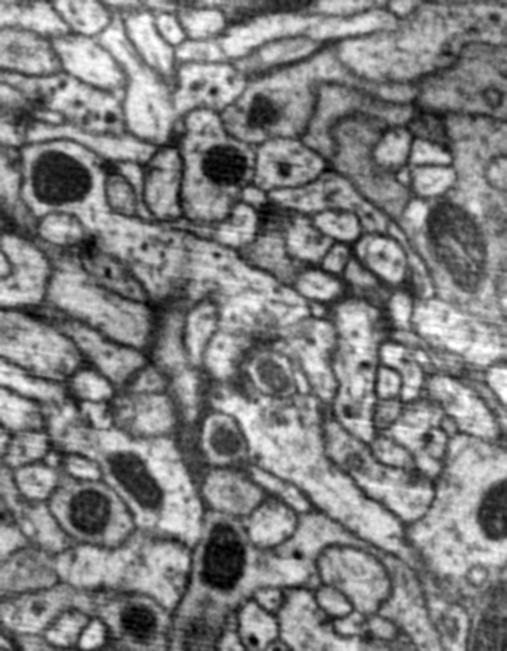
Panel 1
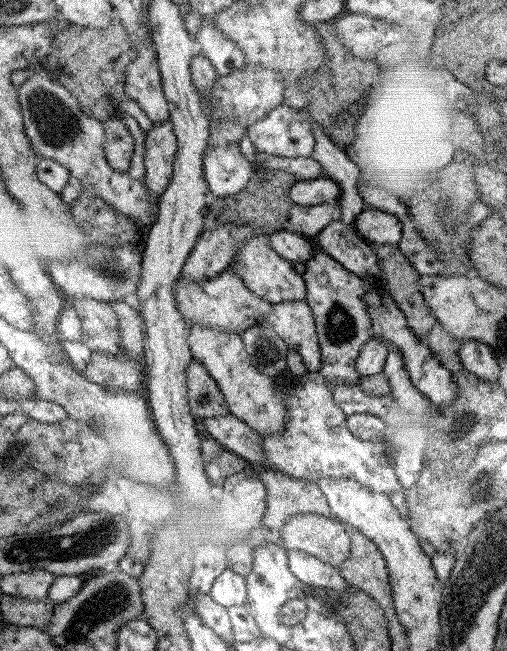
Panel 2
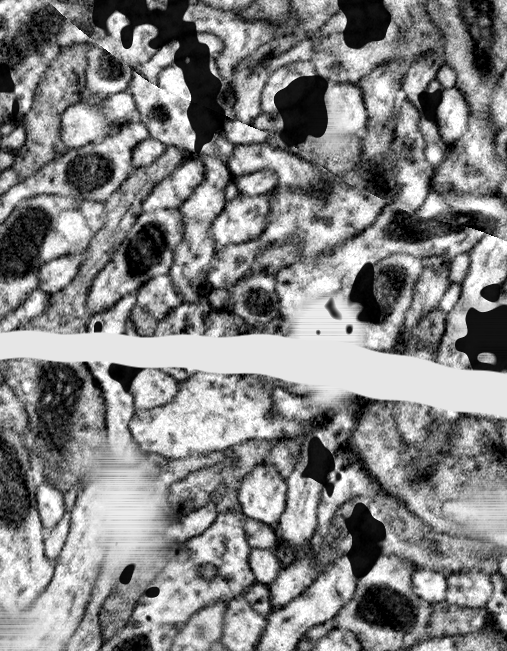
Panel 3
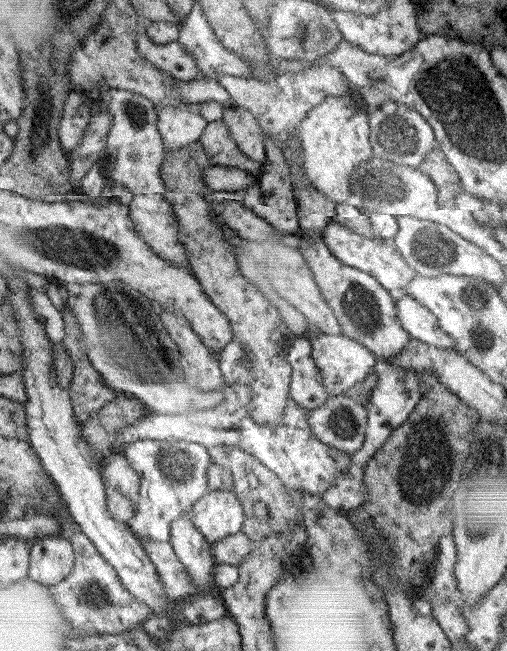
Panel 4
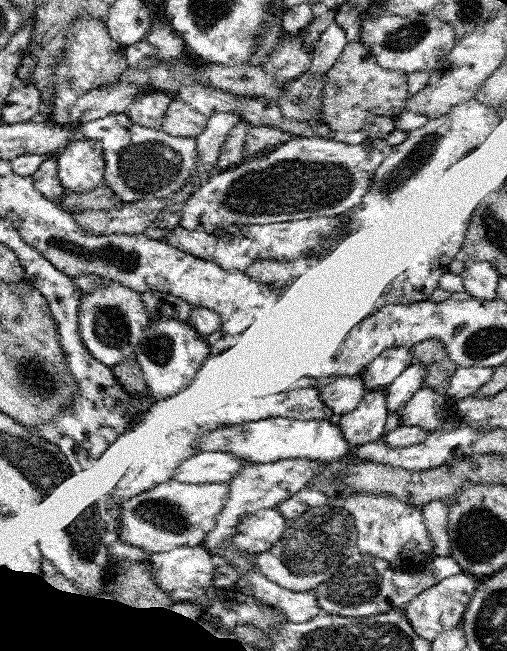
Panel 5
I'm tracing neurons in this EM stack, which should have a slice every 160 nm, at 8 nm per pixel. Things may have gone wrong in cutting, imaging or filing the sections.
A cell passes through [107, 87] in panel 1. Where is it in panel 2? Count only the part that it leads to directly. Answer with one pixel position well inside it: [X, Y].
[81, 2]

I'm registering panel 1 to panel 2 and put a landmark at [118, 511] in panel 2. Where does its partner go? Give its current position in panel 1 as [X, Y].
[148, 554]

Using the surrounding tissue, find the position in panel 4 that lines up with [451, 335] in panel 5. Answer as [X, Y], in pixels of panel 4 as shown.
[146, 154]

